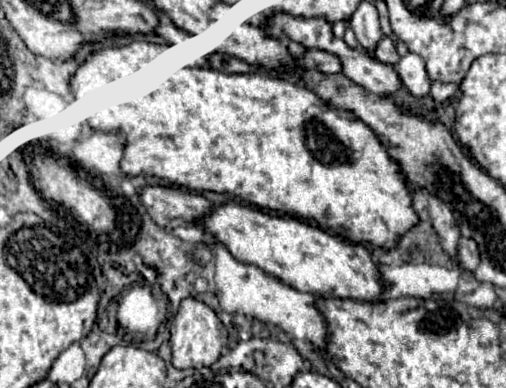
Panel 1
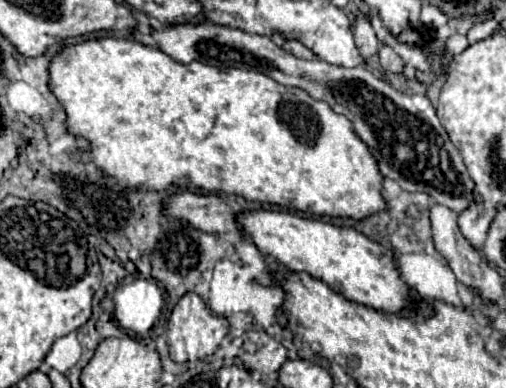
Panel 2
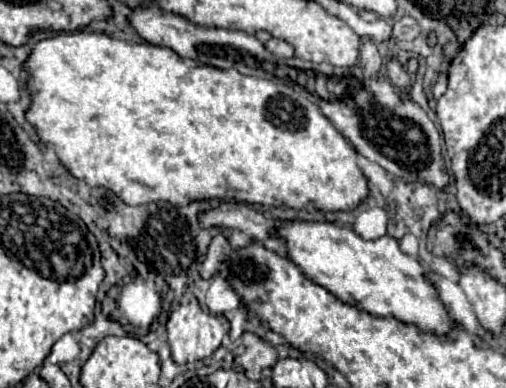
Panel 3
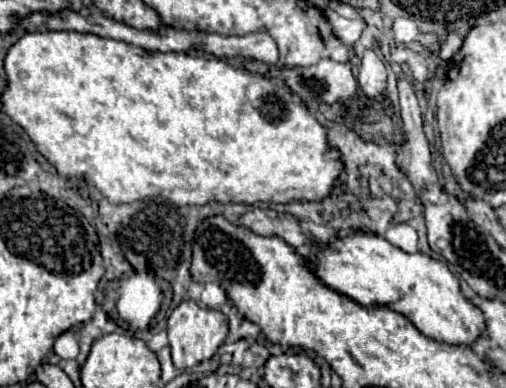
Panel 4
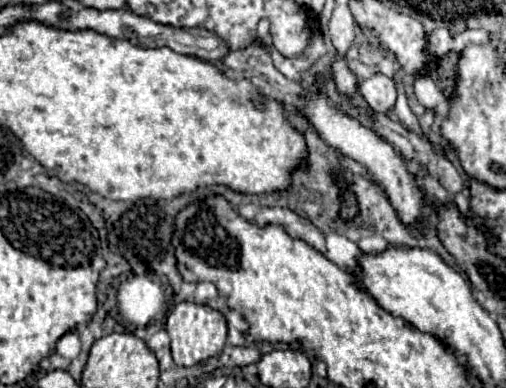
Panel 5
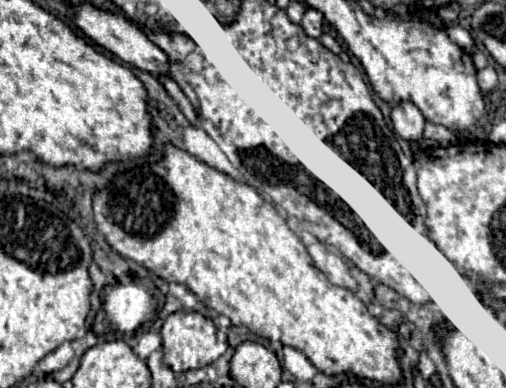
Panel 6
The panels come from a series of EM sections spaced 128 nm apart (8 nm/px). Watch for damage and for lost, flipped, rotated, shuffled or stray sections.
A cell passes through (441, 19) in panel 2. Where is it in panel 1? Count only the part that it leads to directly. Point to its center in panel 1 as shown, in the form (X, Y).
(456, 0)

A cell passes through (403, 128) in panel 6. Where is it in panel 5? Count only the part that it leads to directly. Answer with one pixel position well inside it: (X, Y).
(379, 92)

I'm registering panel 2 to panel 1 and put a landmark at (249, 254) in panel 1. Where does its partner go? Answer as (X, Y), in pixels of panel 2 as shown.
(246, 249)

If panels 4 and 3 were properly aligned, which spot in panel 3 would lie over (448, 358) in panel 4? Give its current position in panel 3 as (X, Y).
(448, 358)

